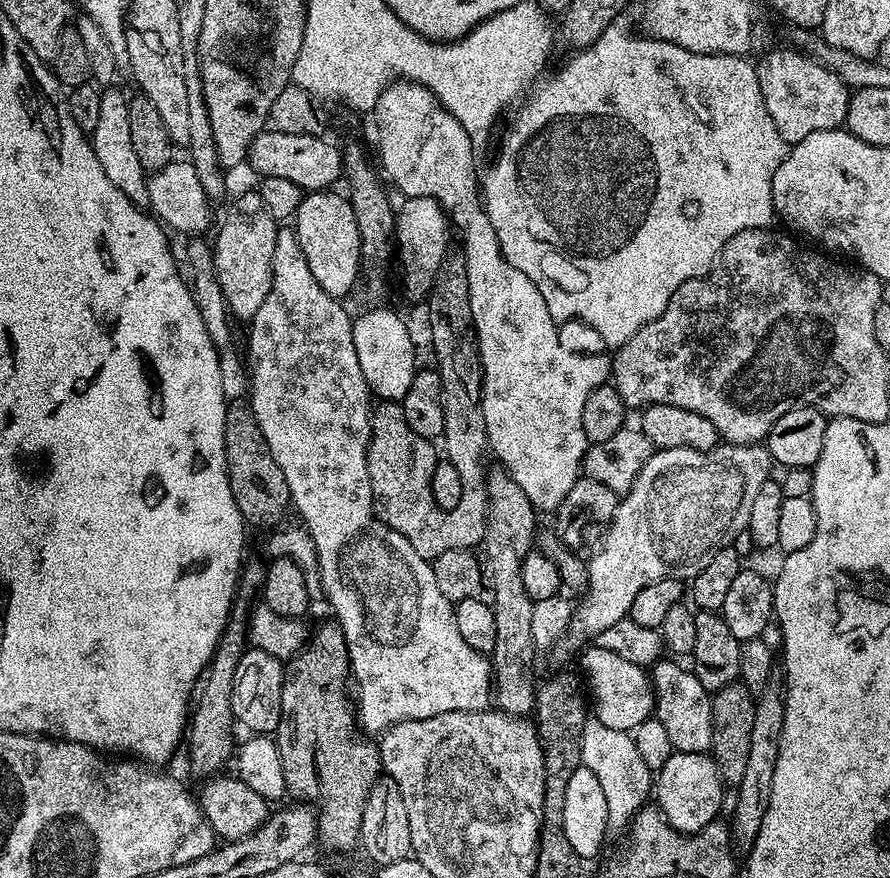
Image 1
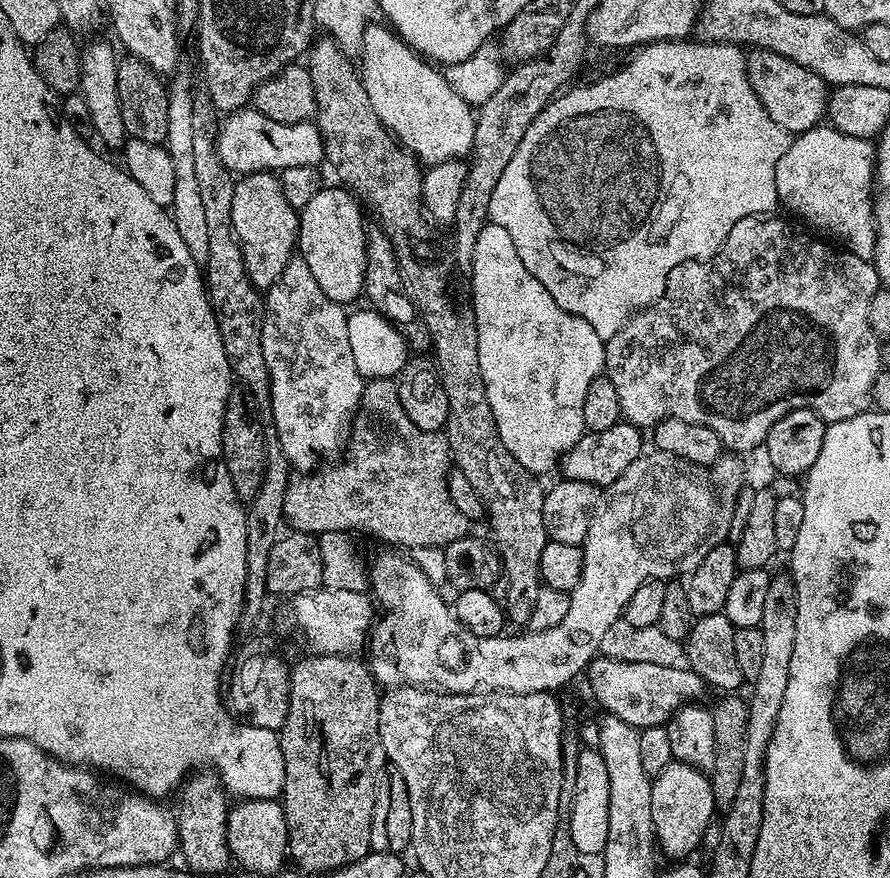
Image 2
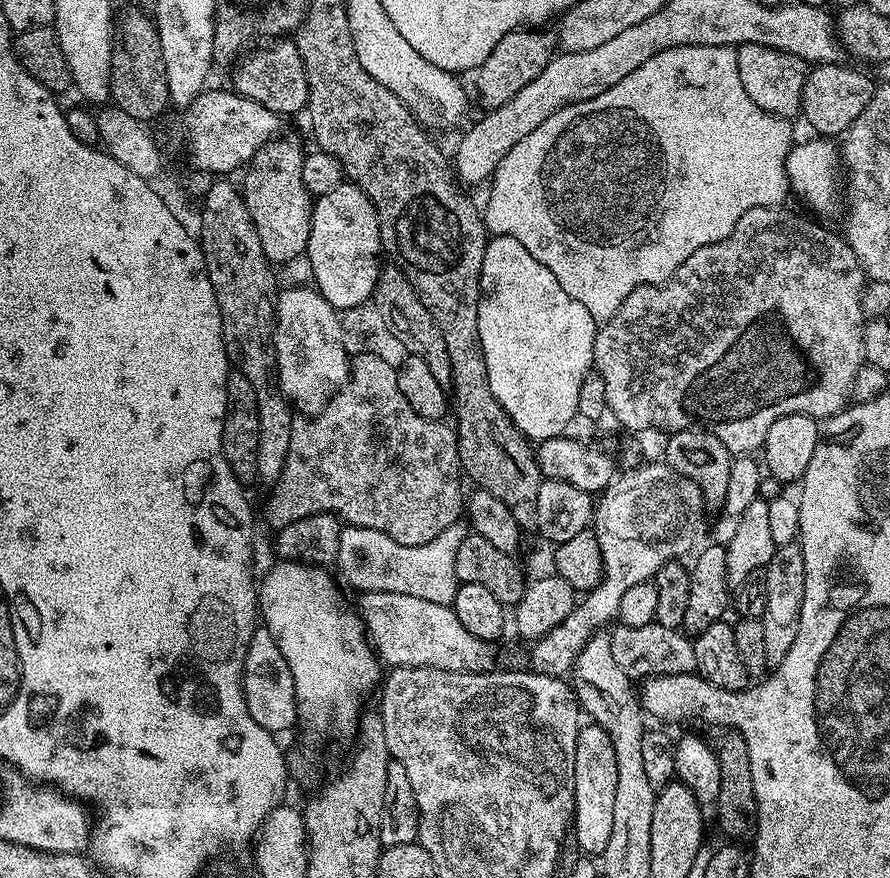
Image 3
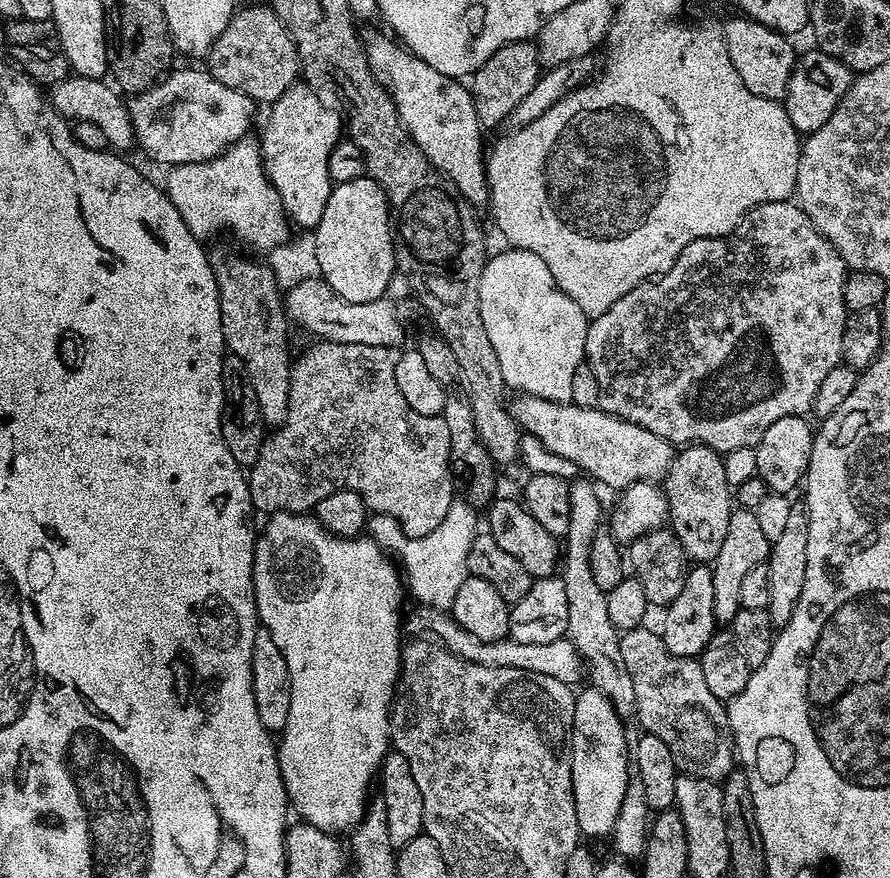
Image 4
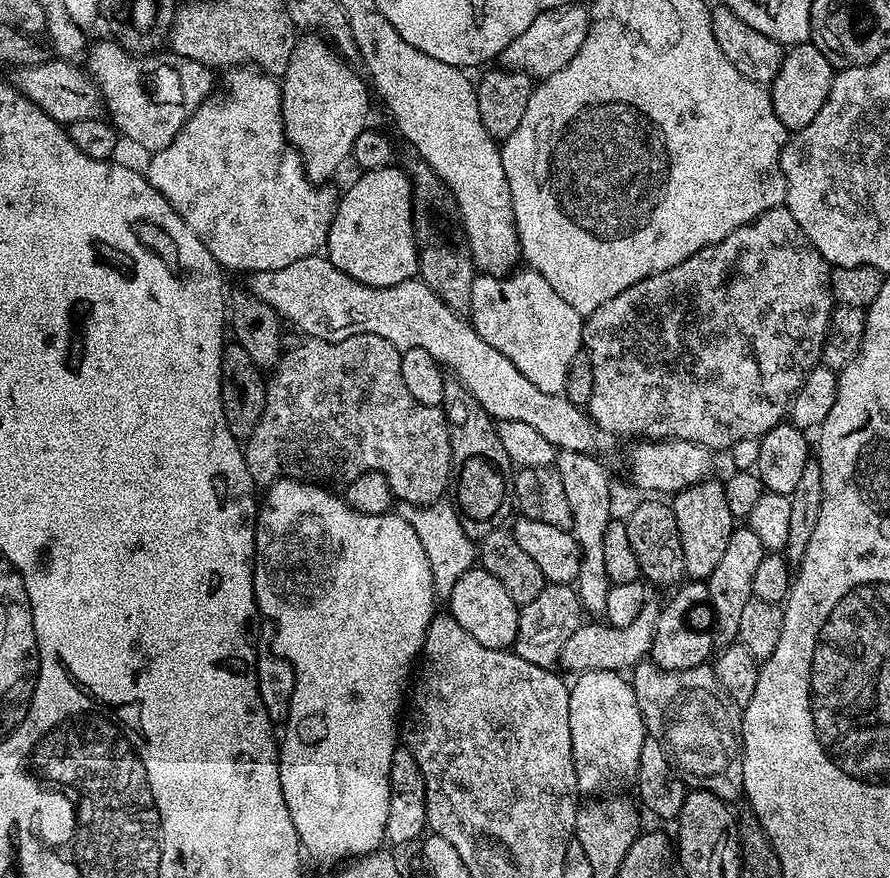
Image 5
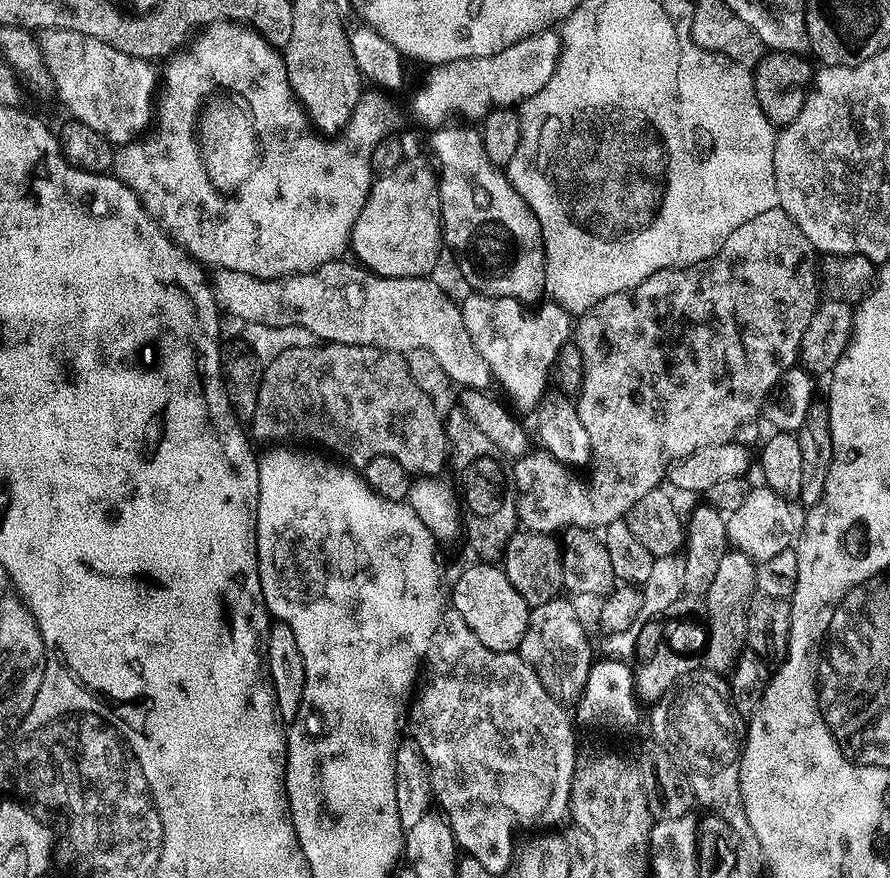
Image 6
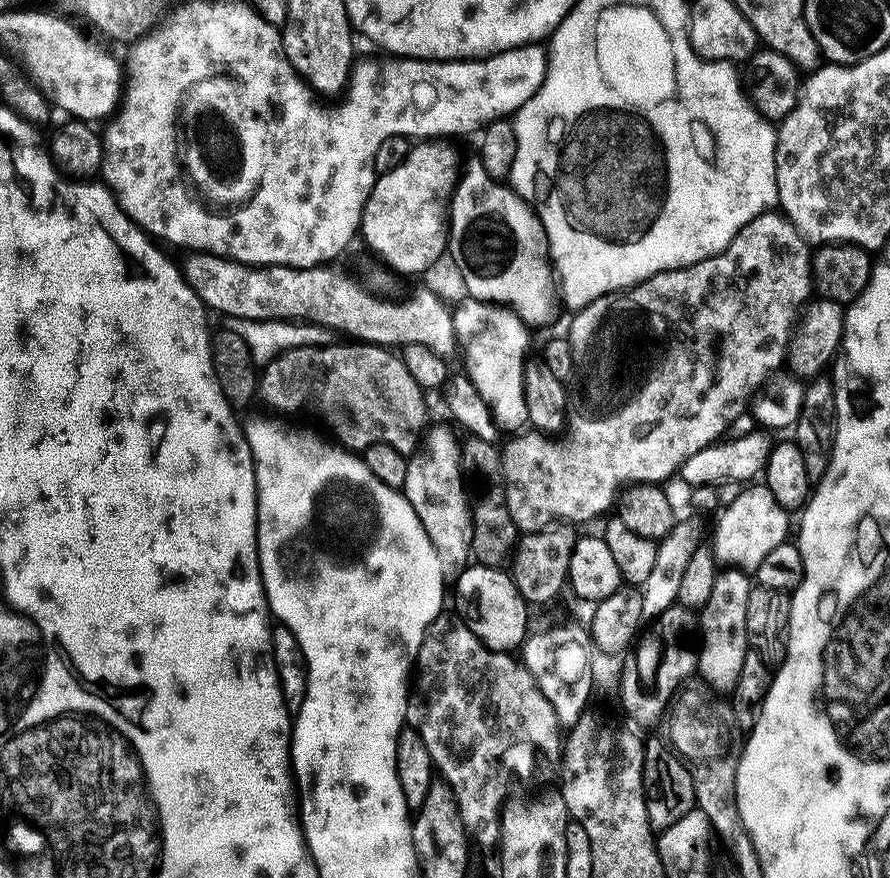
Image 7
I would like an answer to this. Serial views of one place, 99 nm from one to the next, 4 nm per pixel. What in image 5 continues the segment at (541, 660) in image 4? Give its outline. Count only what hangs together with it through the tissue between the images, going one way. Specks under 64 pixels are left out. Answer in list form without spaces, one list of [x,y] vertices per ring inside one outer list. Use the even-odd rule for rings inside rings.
[[[654,602],[644,604],[638,618],[629,626],[618,628],[607,623],[588,624],[581,626],[566,640],[566,645],[560,652],[561,665],[574,670],[573,673],[593,672],[594,669],[626,672],[644,660],[652,650],[652,639],[656,634],[657,620],[660,617],[661,607]]]

